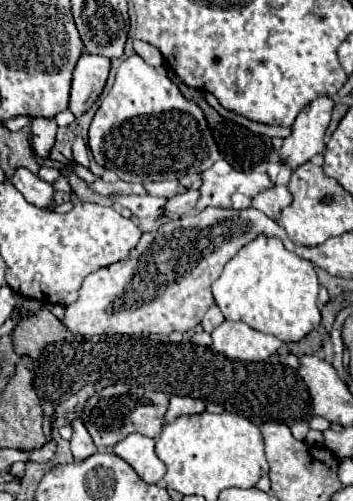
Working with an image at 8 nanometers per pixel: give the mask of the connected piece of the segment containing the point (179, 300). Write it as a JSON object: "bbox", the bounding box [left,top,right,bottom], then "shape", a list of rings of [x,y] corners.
{"bbox":[64,208,276,336],"shape":[[[206,208],[198,216],[182,216],[174,222],[164,224],[160,230],[144,234],[136,248],[130,250],[128,258],[104,266],[92,272],[80,292],[78,300],[66,306],[64,312],[64,326],[72,330],[72,334],[80,336],[94,336],[94,334],[172,334],[172,332],[188,332],[200,324],[206,310],[214,304],[212,296],[212,282],[220,276],[224,264],[256,234],[270,236],[270,228],[276,222],[262,214],[256,208],[248,210],[226,210],[226,208]]]}

